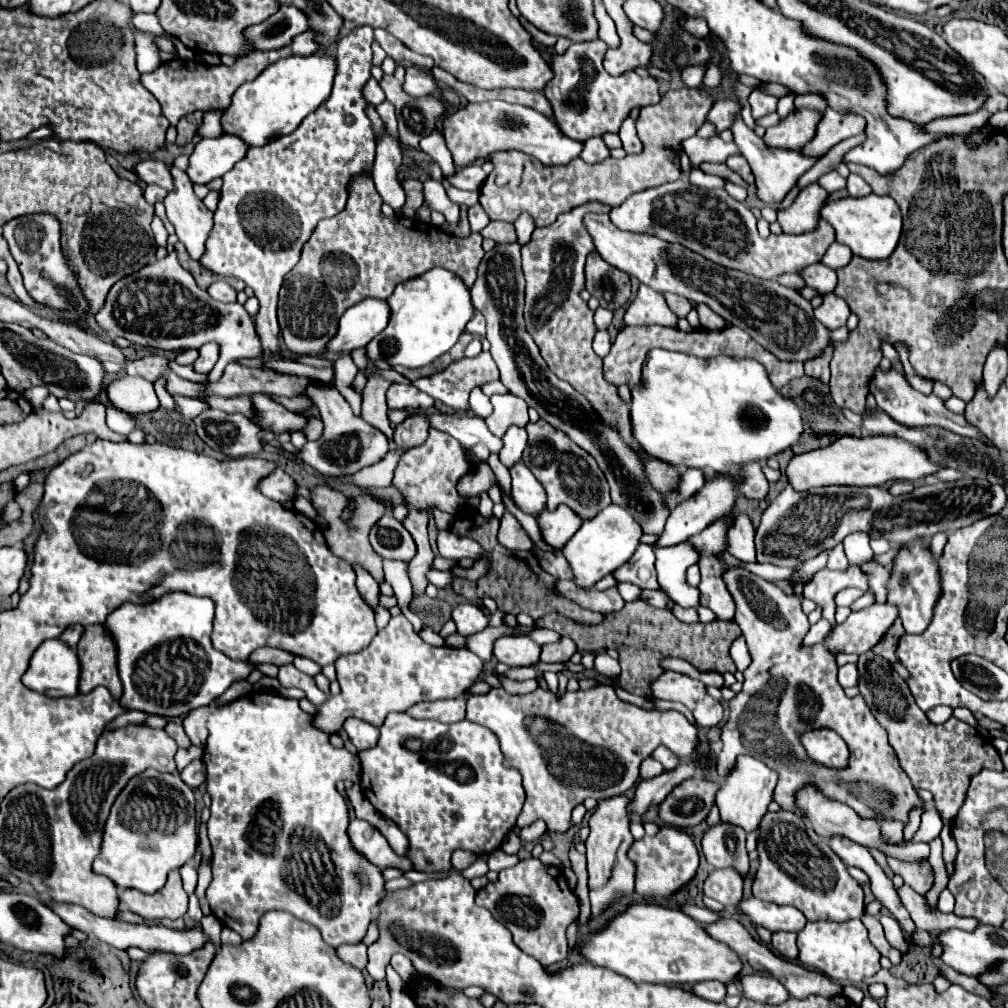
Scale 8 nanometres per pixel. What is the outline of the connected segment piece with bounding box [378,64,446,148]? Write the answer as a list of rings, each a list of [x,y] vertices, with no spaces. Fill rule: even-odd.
[[[400,64],[392,76],[384,76],[378,84],[384,90],[386,98],[396,106],[402,144],[418,148],[418,140],[436,128],[438,120],[446,114],[446,110],[444,104],[434,96],[414,100],[402,90],[402,82],[404,82],[404,68]]]

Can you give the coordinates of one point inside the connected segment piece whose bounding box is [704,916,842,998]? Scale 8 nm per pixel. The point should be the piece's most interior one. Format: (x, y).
(799, 981)

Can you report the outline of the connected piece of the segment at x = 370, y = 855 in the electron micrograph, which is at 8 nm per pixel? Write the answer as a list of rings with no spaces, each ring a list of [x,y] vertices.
[[[354,818],[348,826],[348,834],[352,838],[354,848],[364,854],[370,862],[374,862],[380,868],[388,868],[388,866],[396,866],[402,870],[412,870],[412,860],[398,856],[390,844],[386,842],[386,838],[366,820]]]

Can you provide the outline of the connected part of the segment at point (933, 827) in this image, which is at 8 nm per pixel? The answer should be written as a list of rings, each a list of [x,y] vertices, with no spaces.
[[[918,789],[918,795],[925,801],[926,809],[921,816],[921,824],[918,832],[914,836],[914,840],[917,842],[929,843],[931,840],[939,836],[943,822],[934,808],[933,795],[927,790]]]

